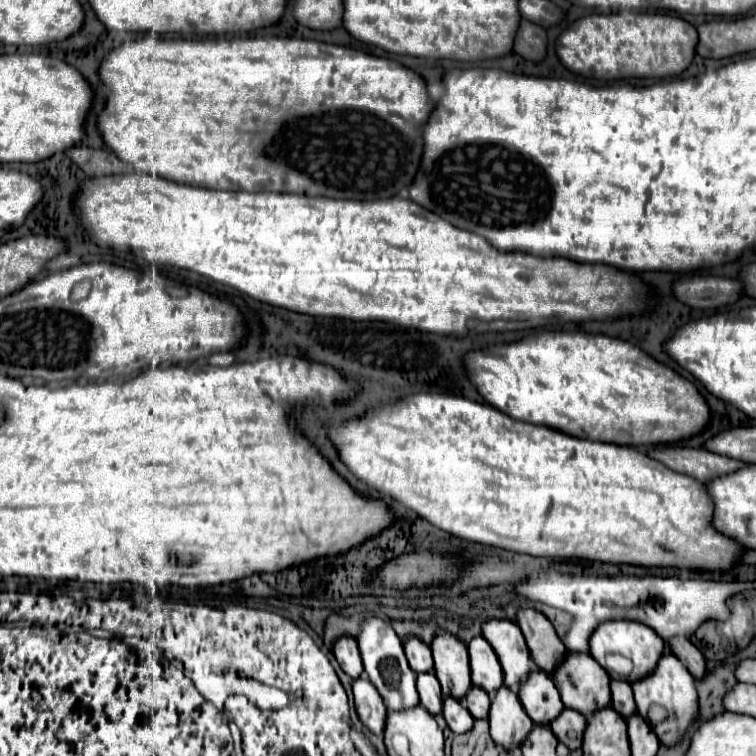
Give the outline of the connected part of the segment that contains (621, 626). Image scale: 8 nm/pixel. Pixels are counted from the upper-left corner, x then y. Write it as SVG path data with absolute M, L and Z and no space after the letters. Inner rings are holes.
M606 621L606 623L602 623L596 631L594 631L594 635L590 637L590 653L592 653L592 657L616 679L616 673L606 665L606 655L608 653L620 653L620 655L624 655L624 657L628 657L628 659L632 659L632 663L634 663L634 669L632 669L632 673L628 675L628 683L634 683L634 681L640 681L642 677L648 677L650 673L654 673L654 669L656 669L656 665L658 665L658 657L662 657L662 653L664 653L664 649L666 649L666 643L650 629L650 627L646 627L646 625L642 625L642 623L634 623L634 621Z

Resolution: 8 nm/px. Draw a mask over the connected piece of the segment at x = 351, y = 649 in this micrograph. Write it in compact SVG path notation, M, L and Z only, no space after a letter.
M340 637L334 645L334 655L342 667L342 671L352 677L352 679L358 679L362 673L364 673L364 667L362 667L362 657L360 657L360 651L358 651L358 645L352 637Z

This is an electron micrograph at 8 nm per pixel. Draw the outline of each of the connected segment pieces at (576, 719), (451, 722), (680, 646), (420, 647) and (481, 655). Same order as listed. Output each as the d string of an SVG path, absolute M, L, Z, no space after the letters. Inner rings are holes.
M564 709L554 719L550 729L558 737L558 741L562 741L568 749L574 751L574 749L582 747L582 737L584 737L584 729L586 729L586 717L582 713L578 713L578 711Z
M446 697L444 699L444 721L446 725L456 733L456 735L462 735L462 733L468 733L472 727L474 727L474 717L470 715L470 711L466 707L462 707L460 701L452 699L452 697Z
M684 637L680 639L672 639L670 641L670 649L672 653L684 663L684 667L692 673L694 679L704 679L706 675L706 661L704 661L704 655Z
M408 637L404 645L406 657L410 667L416 673L432 673L434 671L434 661L432 661L432 651L428 645L424 645L418 637Z
M474 637L468 645L470 651L470 671L472 683L484 689L486 693L494 693L502 687L502 669L500 661L496 659L494 649L488 645L484 637Z

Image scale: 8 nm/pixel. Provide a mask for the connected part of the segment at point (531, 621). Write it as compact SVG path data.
M522 609L518 611L518 625L526 637L538 669L552 675L554 667L558 667L558 663L562 663L566 657L566 647L556 635L552 623L534 609Z

